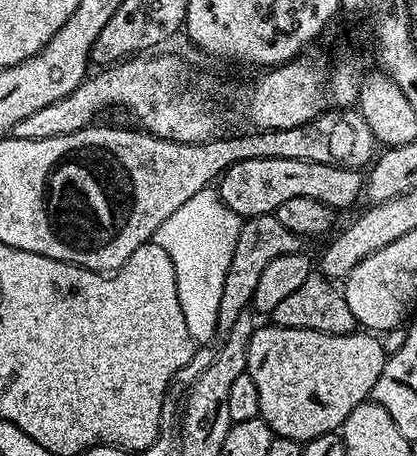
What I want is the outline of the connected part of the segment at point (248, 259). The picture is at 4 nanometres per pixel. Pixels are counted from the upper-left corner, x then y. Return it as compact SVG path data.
M275 213L249 217L241 224L238 231L238 243L234 243L234 255L230 255L230 268L226 270L226 283L222 283L222 303L218 303L217 334L227 335L230 327L234 327L238 315L245 313L252 305L252 296L258 287L258 279L262 279L262 271L267 265L274 263L274 259L278 259L282 255L294 255L301 252L305 248L304 245L306 245L305 238L300 237L294 231L290 231L290 227L284 226L283 223L278 223Z

